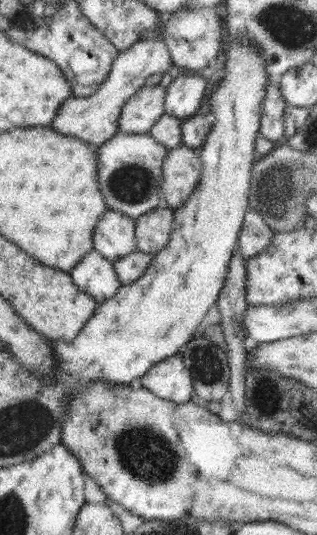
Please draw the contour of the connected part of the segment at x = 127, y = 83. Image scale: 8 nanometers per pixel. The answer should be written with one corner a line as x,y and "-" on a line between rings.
163,26
140,39
138,43
132,44
128,49
119,51
111,65
110,73
104,80
104,85
90,97
70,97
64,101
58,108
56,119
48,127
58,134
77,137
94,146
101,146
114,134
120,132
120,113
126,101
145,86
145,81
150,75
168,72
173,66
171,55
163,42

